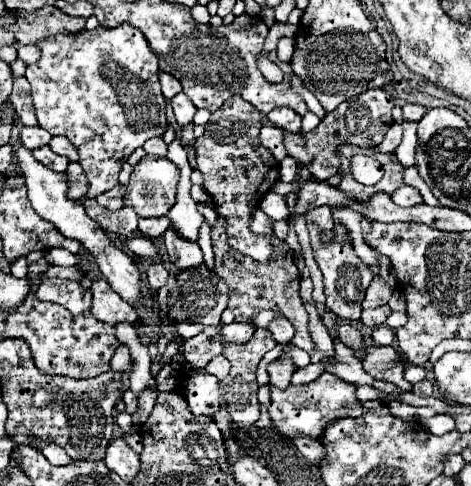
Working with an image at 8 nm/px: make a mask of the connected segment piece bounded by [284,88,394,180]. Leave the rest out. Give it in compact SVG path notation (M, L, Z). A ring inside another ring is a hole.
M366 90L360 96L354 96L354 100L342 102L332 114L326 114L320 124L302 134L302 132L286 132L284 130L284 144L286 152L302 162L310 174L318 180L328 180L338 172L338 144L354 144L354 146L366 146L372 148L382 142L384 134L388 132L392 120L392 108L394 100L386 90Z

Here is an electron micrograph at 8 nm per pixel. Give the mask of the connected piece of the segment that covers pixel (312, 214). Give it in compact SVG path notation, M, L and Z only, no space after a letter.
M318 206L318 208L312 208L308 214L306 214L306 220L308 222L316 222L318 226L324 226L326 228L332 228L332 210L328 206Z

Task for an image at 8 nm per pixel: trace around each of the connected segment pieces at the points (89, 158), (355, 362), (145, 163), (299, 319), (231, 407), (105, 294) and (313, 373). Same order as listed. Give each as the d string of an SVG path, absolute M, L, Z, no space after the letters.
M118 24L118 28L82 30L76 34L58 34L36 42L42 50L42 58L36 64L26 66L26 80L32 86L32 98L38 124L52 136L66 136L80 154L80 164L86 172L90 188L86 198L114 188L118 184L118 172L122 162L148 138L162 136L166 122L166 100L160 92L158 80L158 56L150 52L142 32L130 24Z
M334 338L334 358L326 358L324 364L326 364L326 370L340 376L342 380L346 382L352 382L356 386L362 386L362 384L370 384L382 392L398 392L398 388L390 382L382 382L382 380L374 380L364 368L362 368L362 362L358 358L352 356L352 350L348 346L344 346L338 338Z
M142 158L130 174L124 206L134 208L140 218L166 216L176 200L178 178L180 172L168 158Z
M222 216L216 218L216 224L214 224L210 236L212 236L212 246L214 246L214 256L216 256L216 272L220 274L220 278L226 280L226 284L230 288L228 308L234 312L236 322L252 324L252 316L256 316L260 310L276 308L296 326L296 334L291 343L304 350L304 352L308 352L308 354L314 354L316 348L314 348L314 342L308 334L308 314L306 314L306 310L302 306L302 300L298 296L300 274L298 274L298 268L294 264L290 246L284 240L278 240L276 234L272 234L276 256L272 256L268 262L260 264L260 262L252 260L250 256L244 256L244 254L236 252L234 248L228 246L226 222L222 220Z
M258 328L254 338L246 344L224 344L224 356L230 360L232 370L230 374L220 382L220 406L224 410L228 410L228 414L232 416L232 420L240 426L240 428L250 428L258 416L260 416L260 406L258 406L258 382L256 382L256 368L258 362L262 360L262 356L272 350L276 346L274 336L270 336L268 328Z
M96 278L90 286L90 292L94 296L92 300L92 316L98 318L100 322L106 324L122 324L122 322L130 322L134 324L138 320L136 310L124 302L110 286L104 278Z
M308 364L304 368L298 368L292 376L292 384L300 386L300 384L308 384L312 380L316 380L320 374L324 372L324 364Z

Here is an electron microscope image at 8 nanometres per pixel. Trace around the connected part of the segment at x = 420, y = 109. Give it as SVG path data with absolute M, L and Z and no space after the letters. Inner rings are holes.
M406 102L404 106L402 106L402 110L404 110L404 120L412 120L412 122L418 122L424 114L426 114L426 106L422 106L422 104L410 104L410 102Z

